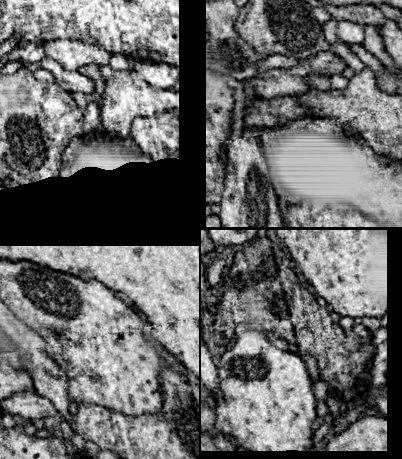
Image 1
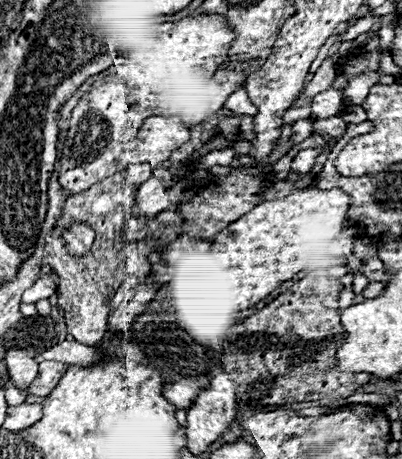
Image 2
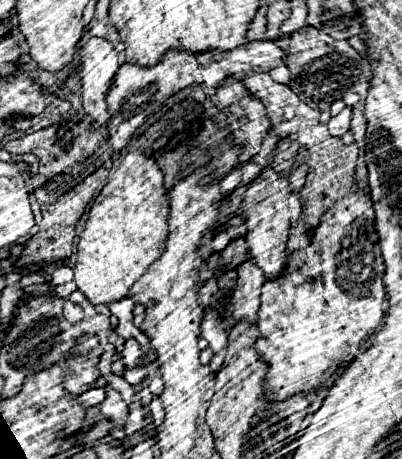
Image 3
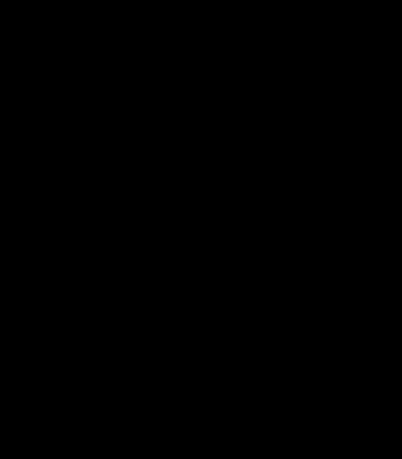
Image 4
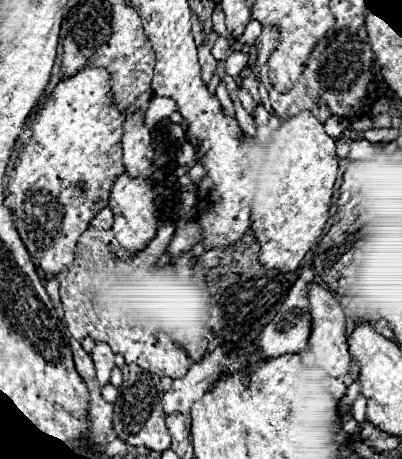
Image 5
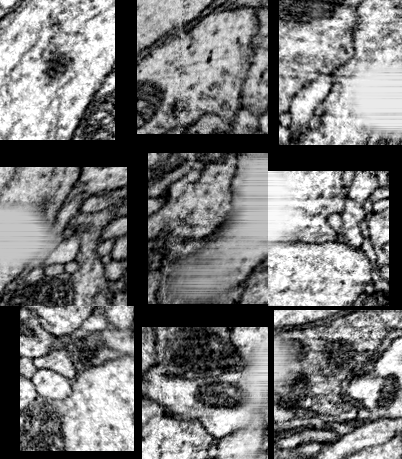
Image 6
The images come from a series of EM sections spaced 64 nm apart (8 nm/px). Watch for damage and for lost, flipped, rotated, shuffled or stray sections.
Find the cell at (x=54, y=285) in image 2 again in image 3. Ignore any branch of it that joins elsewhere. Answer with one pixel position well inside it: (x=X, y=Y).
(x=337, y=126)

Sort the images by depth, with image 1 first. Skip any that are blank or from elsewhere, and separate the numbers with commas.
1, 6, 3, 5, 2

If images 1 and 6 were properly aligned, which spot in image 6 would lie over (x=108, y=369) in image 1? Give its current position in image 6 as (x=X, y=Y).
(x=209, y=68)

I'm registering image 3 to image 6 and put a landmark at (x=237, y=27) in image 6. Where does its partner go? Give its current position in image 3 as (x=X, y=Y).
(x=291, y=370)

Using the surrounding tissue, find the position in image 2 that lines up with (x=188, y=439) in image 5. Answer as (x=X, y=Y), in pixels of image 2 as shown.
(x=47, y=392)

